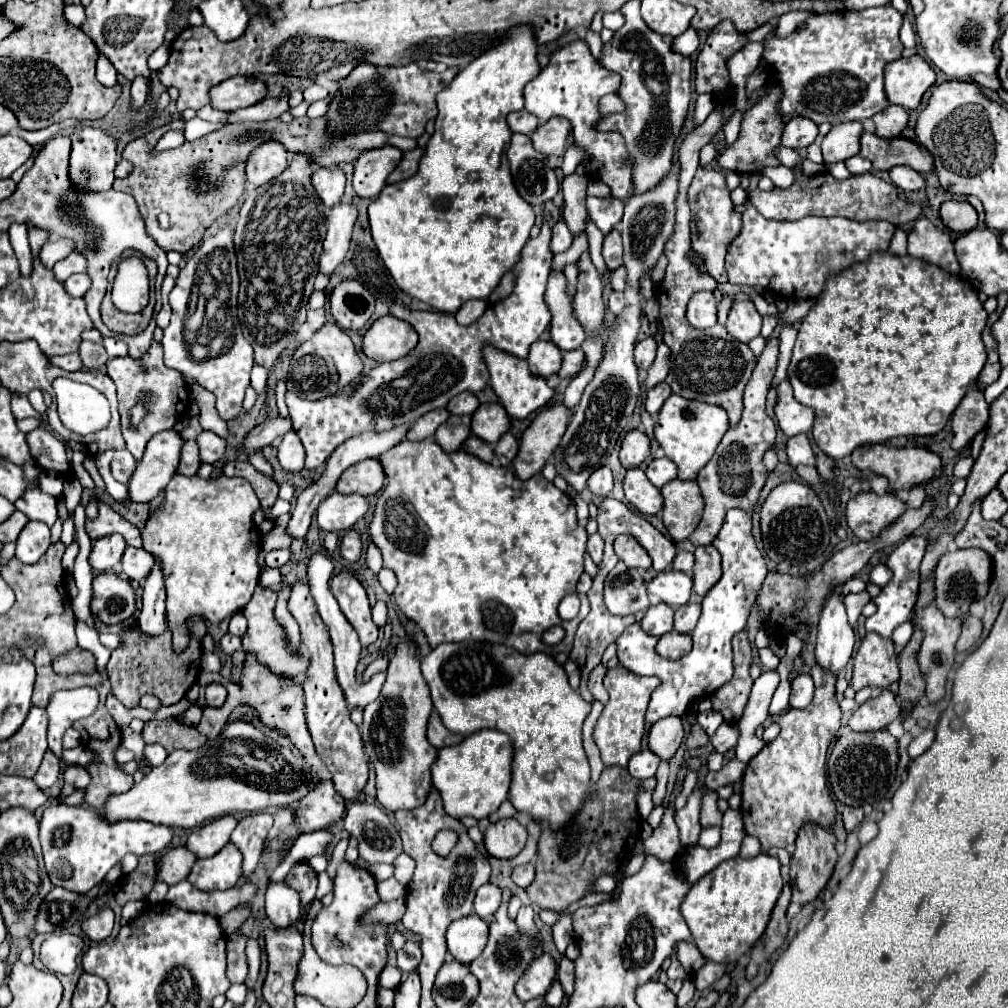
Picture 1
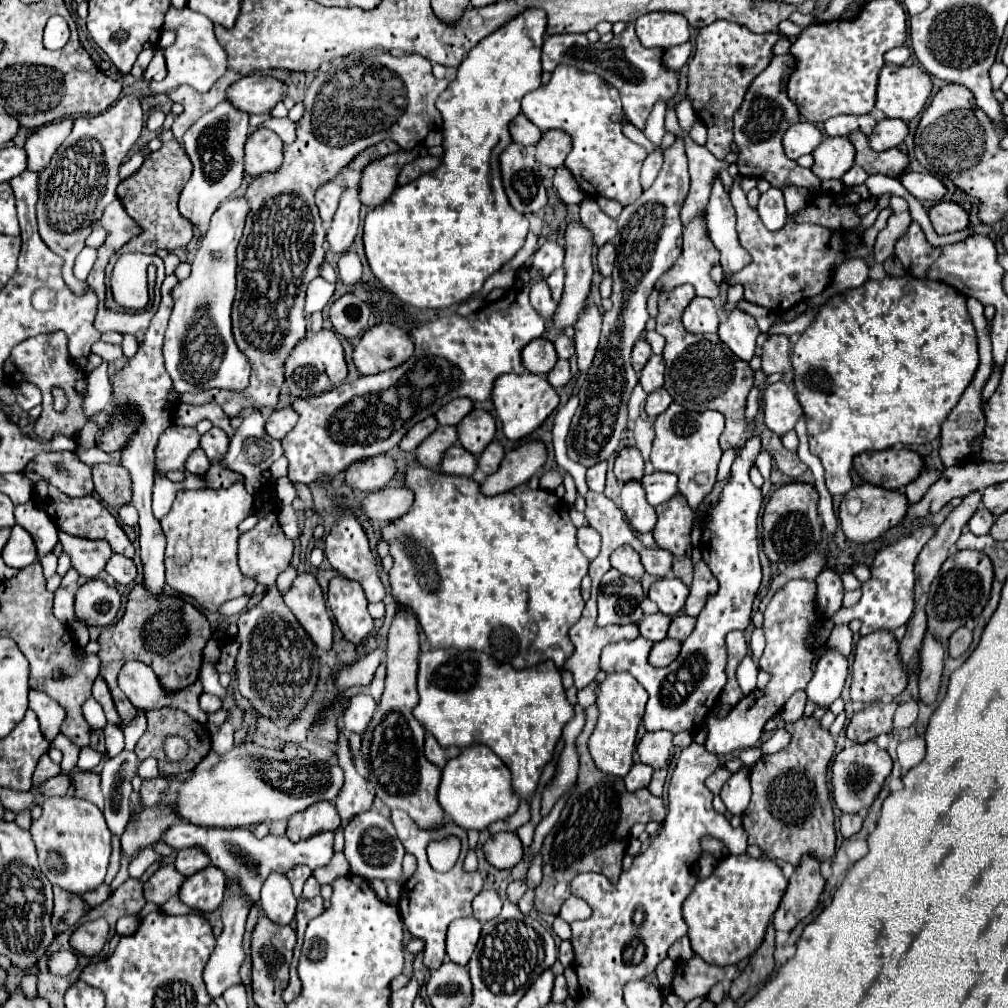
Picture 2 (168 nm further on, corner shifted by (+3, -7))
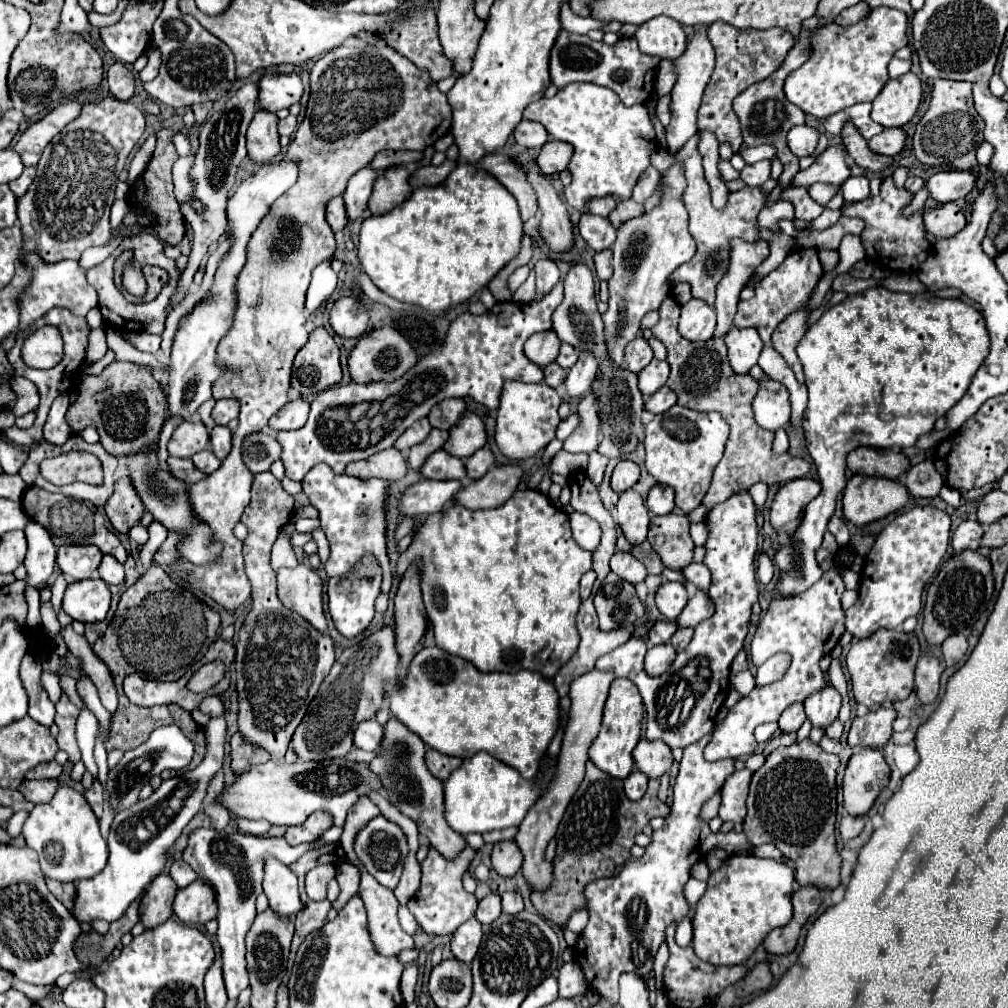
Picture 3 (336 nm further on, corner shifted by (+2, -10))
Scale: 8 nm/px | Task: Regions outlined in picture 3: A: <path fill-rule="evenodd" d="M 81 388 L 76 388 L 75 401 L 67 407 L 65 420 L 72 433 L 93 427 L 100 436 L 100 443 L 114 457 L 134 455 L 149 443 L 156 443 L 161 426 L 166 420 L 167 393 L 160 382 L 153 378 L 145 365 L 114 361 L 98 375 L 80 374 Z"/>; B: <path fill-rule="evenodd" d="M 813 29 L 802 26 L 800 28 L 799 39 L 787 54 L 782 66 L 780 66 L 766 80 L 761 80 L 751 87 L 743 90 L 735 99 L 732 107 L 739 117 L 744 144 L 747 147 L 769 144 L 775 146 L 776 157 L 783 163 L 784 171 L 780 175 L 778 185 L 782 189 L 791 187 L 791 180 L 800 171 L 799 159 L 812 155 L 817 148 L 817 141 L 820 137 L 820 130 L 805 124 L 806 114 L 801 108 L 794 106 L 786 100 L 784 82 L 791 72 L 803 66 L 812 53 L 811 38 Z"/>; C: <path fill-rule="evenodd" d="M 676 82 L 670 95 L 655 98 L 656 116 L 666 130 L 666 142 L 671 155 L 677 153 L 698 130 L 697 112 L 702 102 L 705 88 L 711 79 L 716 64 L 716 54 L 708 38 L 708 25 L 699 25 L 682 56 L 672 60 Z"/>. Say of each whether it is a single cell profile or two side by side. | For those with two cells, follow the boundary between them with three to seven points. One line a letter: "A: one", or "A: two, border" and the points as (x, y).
A: one
B: two, border (803, 123), (793, 126), (786, 133), (786, 142), (790, 151), (799, 158)
C: two, border (670, 95), (670, 102), (668, 104), (670, 118), (666, 127)

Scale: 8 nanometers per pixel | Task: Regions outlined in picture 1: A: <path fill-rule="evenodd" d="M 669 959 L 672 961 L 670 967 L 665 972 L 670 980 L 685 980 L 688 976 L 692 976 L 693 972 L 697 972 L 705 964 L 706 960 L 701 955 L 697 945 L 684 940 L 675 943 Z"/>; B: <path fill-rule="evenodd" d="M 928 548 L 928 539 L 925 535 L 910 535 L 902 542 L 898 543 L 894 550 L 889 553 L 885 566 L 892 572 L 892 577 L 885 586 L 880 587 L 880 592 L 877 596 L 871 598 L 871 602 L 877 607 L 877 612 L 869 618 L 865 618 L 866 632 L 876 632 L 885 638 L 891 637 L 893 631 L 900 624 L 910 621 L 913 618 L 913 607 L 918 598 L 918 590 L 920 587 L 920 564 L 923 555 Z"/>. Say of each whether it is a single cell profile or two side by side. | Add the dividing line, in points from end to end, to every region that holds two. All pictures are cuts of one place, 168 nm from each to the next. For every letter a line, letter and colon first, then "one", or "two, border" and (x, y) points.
A: two, border (674, 947), (678, 963), (689, 975)
B: one

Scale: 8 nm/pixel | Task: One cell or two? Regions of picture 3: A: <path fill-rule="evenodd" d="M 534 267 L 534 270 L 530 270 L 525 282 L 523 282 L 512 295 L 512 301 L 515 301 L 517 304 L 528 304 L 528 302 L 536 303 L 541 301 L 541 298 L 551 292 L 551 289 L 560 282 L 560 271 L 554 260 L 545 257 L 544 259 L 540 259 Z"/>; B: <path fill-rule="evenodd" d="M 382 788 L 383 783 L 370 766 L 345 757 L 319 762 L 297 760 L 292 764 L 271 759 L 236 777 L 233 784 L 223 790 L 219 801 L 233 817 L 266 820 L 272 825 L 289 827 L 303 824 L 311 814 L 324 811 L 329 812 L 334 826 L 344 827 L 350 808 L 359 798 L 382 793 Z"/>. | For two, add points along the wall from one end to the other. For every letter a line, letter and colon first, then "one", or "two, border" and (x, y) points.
A: two, border (534, 270), (535, 290), (530, 301)
B: one

